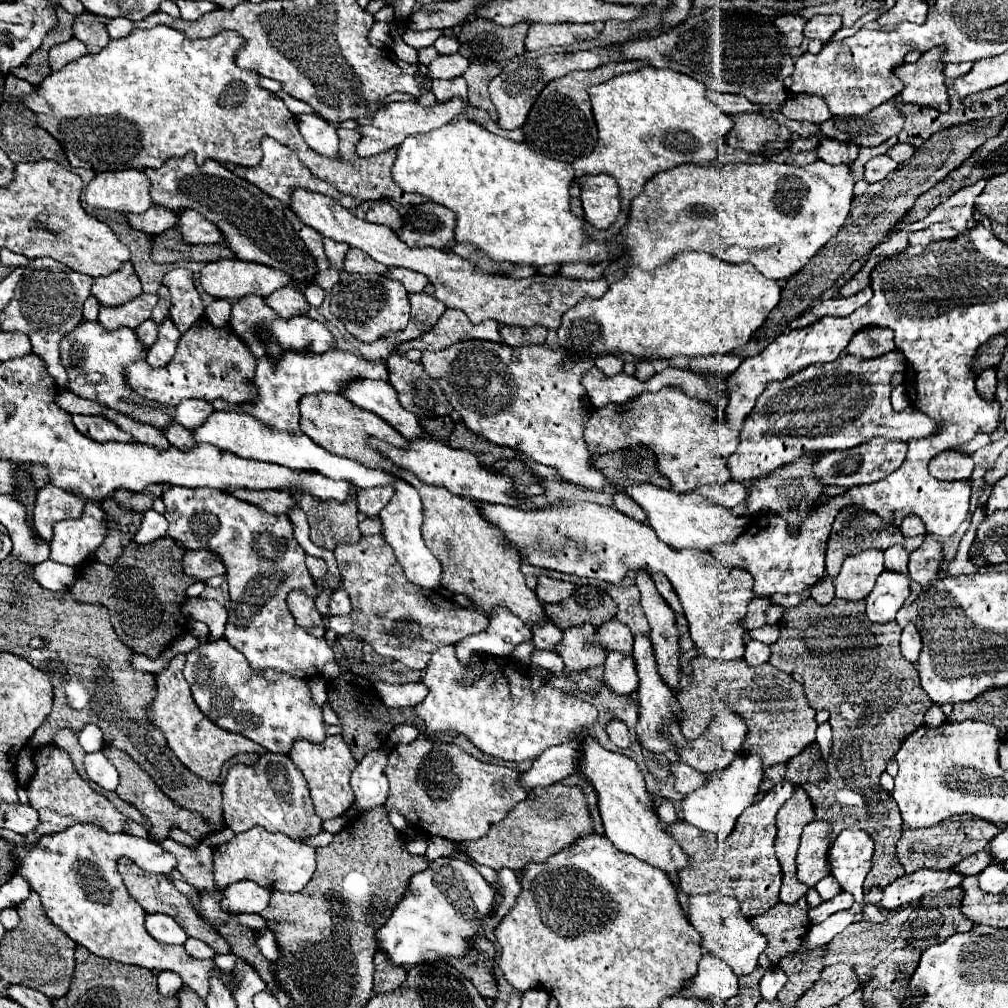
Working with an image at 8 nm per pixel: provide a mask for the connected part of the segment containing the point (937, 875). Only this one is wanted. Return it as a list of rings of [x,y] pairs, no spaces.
[[[918,869],[916,873],[906,873],[882,889],[884,895],[878,907],[884,911],[906,907],[910,903],[920,901],[930,891],[944,891],[958,887],[962,879],[964,877],[958,875],[956,871]]]

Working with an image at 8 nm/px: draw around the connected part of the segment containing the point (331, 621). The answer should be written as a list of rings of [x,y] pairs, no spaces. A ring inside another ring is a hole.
[[[328,617],[328,627],[336,631],[336,635],[346,635],[352,631],[352,619],[346,617]]]

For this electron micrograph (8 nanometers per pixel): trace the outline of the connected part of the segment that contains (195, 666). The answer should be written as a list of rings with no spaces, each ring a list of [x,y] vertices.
[[[218,639],[214,643],[206,643],[204,641],[204,643],[200,643],[198,649],[190,651],[186,655],[184,679],[190,685],[190,691],[192,691],[192,697],[194,697],[196,705],[198,705],[198,709],[210,721],[214,721],[218,727],[222,727],[226,731],[240,733],[240,735],[252,739],[254,743],[262,745],[268,751],[288,753],[292,743],[298,737],[310,739],[314,743],[320,743],[326,737],[322,709],[312,703],[306,681],[294,679],[290,675],[274,673],[274,671],[252,671],[252,667],[248,665],[248,659],[238,649],[234,649],[226,639]]]

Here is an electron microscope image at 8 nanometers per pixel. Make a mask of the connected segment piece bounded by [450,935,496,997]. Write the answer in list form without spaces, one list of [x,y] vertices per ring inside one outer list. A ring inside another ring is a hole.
[[[474,935],[474,943],[470,943],[470,951],[462,955],[462,959],[450,959],[450,965],[456,967],[474,983],[478,993],[484,997],[496,995],[496,981],[492,975],[496,949],[494,943],[482,935]]]

